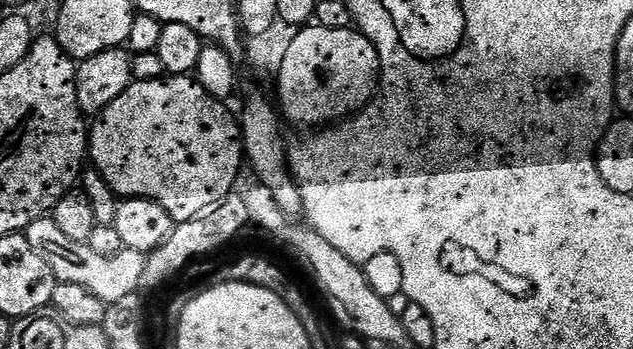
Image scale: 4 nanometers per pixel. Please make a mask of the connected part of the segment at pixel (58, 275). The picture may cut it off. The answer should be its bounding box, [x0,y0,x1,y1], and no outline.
[25,217,144,305]

